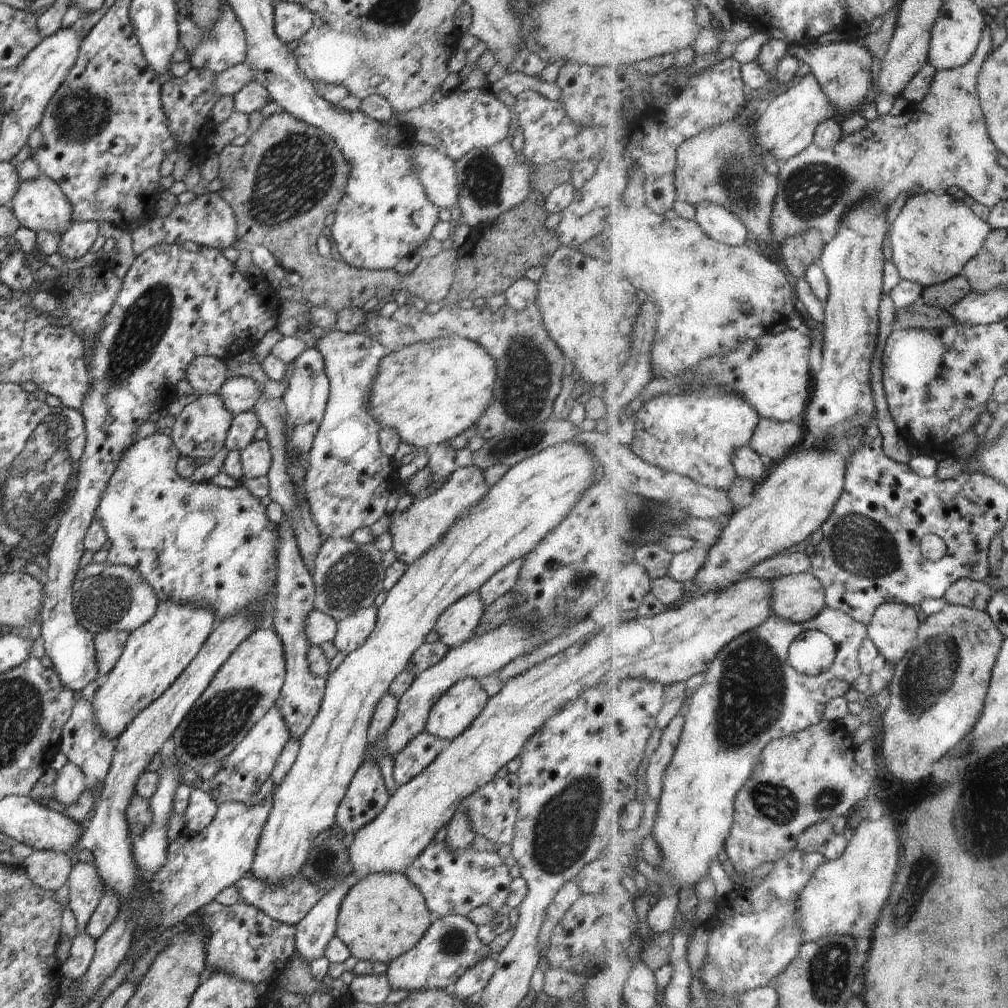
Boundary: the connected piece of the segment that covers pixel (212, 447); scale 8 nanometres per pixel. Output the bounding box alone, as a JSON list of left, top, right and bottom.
[171,394,233,459]

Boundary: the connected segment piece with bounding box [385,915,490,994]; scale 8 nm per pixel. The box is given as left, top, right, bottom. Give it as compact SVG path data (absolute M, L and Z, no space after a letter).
M458 915L436 917L416 946L388 965L385 976L392 986L392 991L441 989L453 994L458 978L474 964L478 964L482 956L489 955L489 950L489 946L485 946L479 940L477 926L467 917Z

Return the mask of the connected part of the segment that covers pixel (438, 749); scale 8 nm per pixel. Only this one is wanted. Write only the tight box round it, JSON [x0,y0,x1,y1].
[394,731,448,786]

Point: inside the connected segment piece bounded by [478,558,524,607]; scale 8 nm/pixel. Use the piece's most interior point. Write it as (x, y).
(499, 584)

